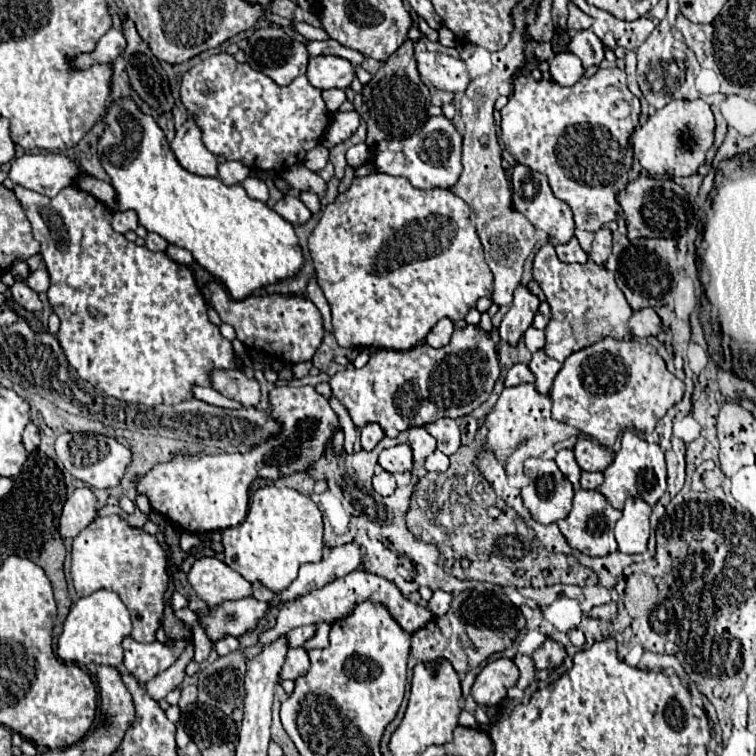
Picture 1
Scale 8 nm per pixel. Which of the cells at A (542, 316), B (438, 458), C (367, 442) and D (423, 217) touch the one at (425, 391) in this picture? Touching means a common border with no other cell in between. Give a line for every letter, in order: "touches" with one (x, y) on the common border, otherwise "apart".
A: apart
B: apart
C: touches (376, 423)
D: touches (398, 349)

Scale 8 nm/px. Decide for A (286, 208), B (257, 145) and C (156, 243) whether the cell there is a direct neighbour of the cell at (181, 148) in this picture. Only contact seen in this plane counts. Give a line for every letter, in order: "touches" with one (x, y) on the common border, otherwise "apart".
A: apart
B: touches (202, 138)
C: apart

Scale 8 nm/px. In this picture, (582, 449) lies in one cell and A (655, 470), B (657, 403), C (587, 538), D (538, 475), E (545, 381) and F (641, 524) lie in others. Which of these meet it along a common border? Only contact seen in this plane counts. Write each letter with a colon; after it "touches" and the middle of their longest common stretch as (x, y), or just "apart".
A: touches (611, 463)
B: touches (596, 441)
C: apart
D: apart
E: apart
F: apart

